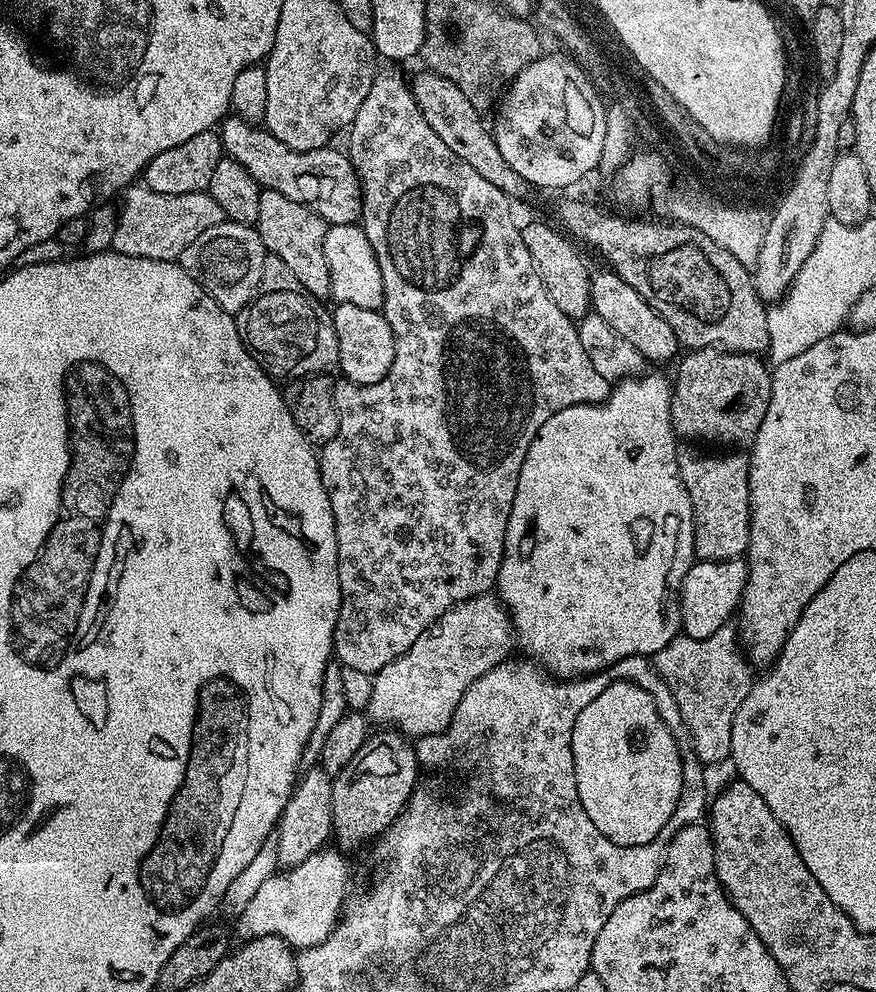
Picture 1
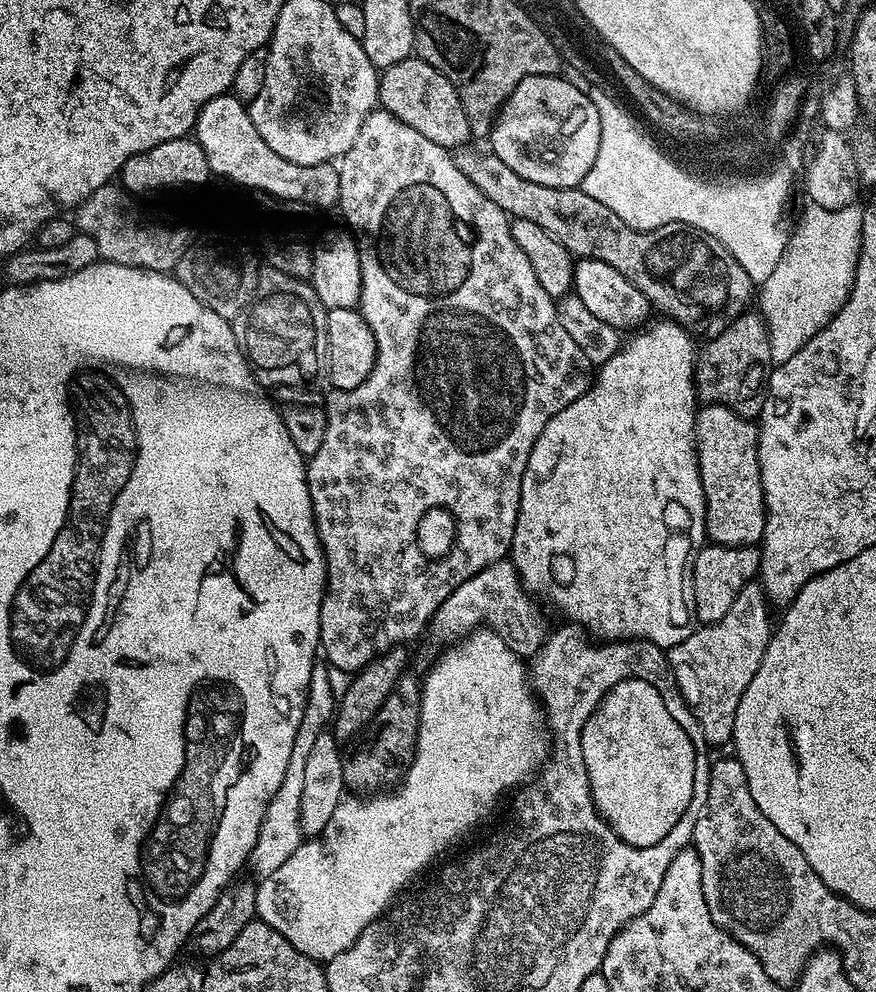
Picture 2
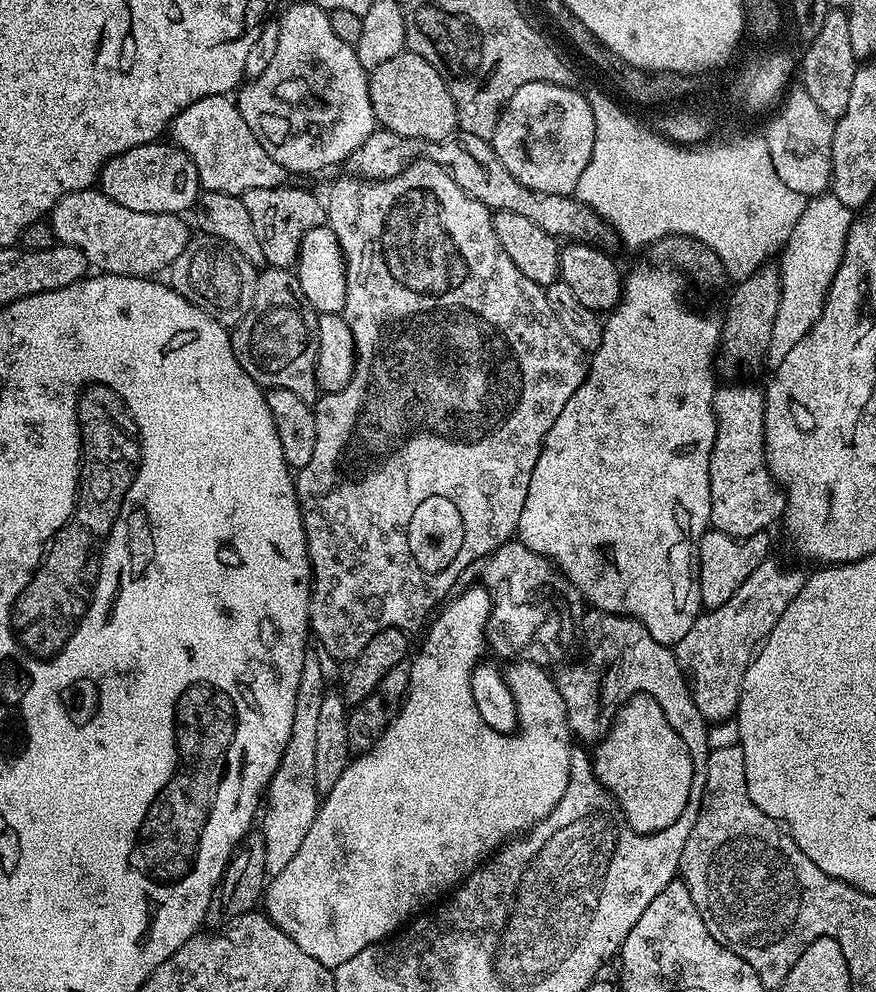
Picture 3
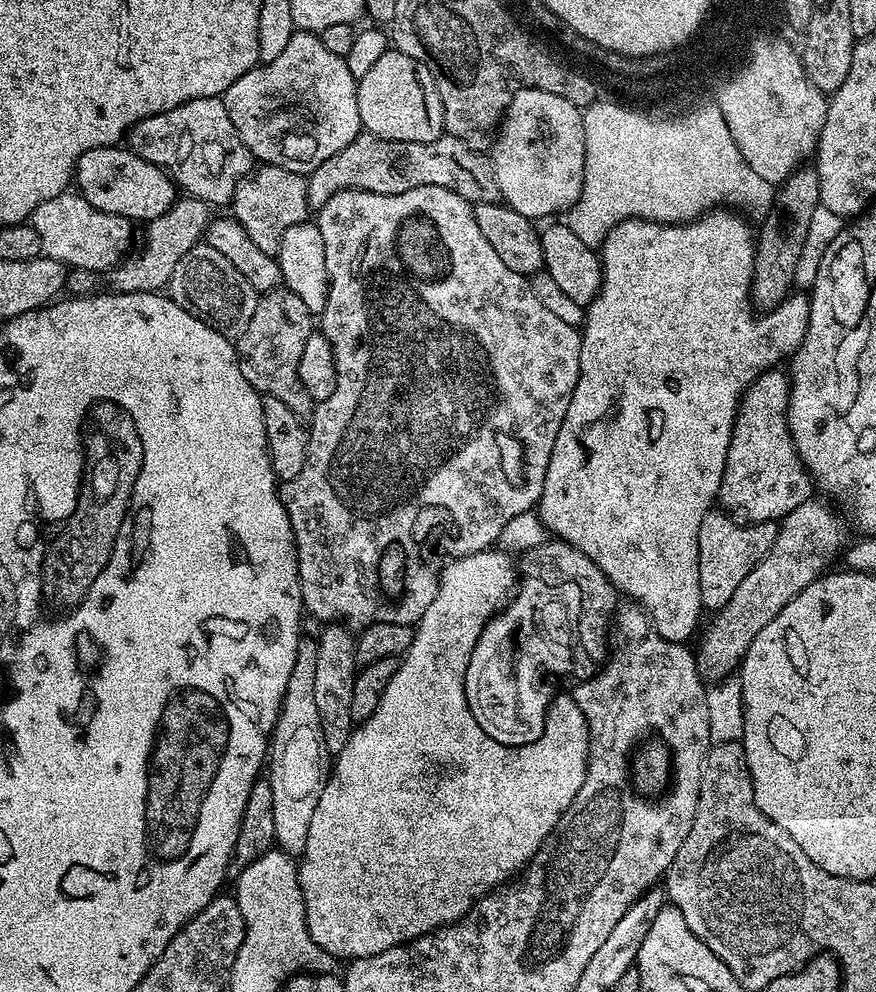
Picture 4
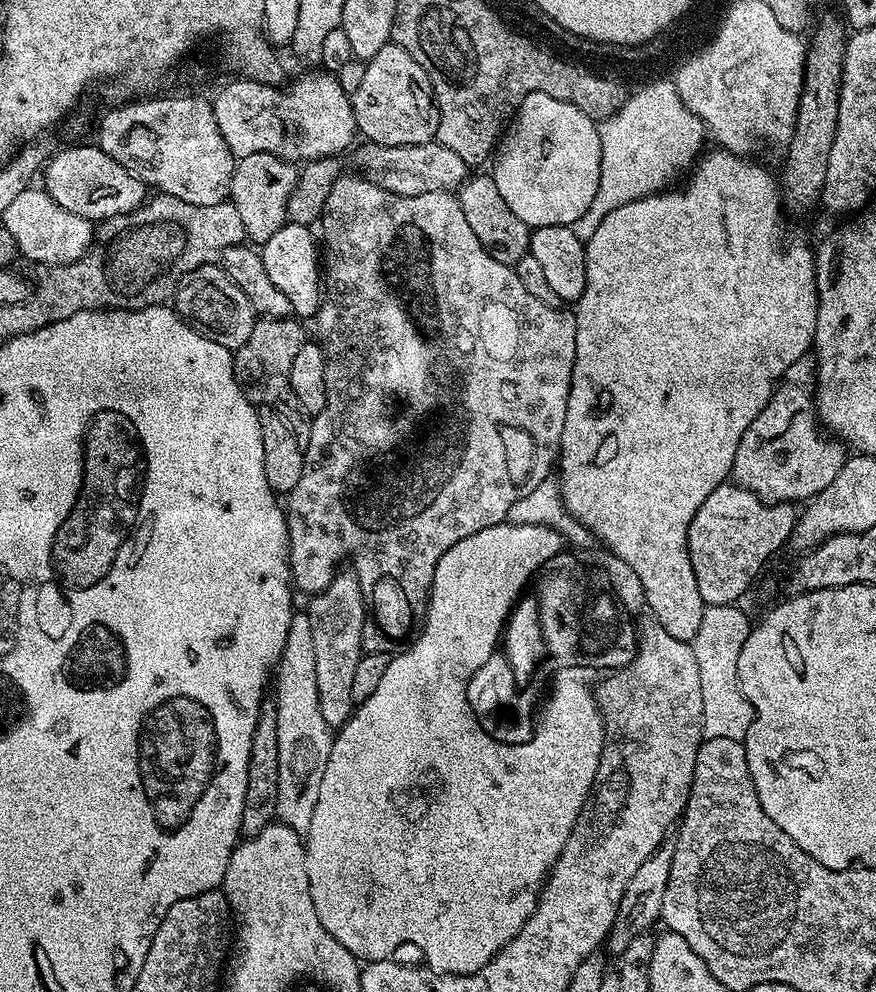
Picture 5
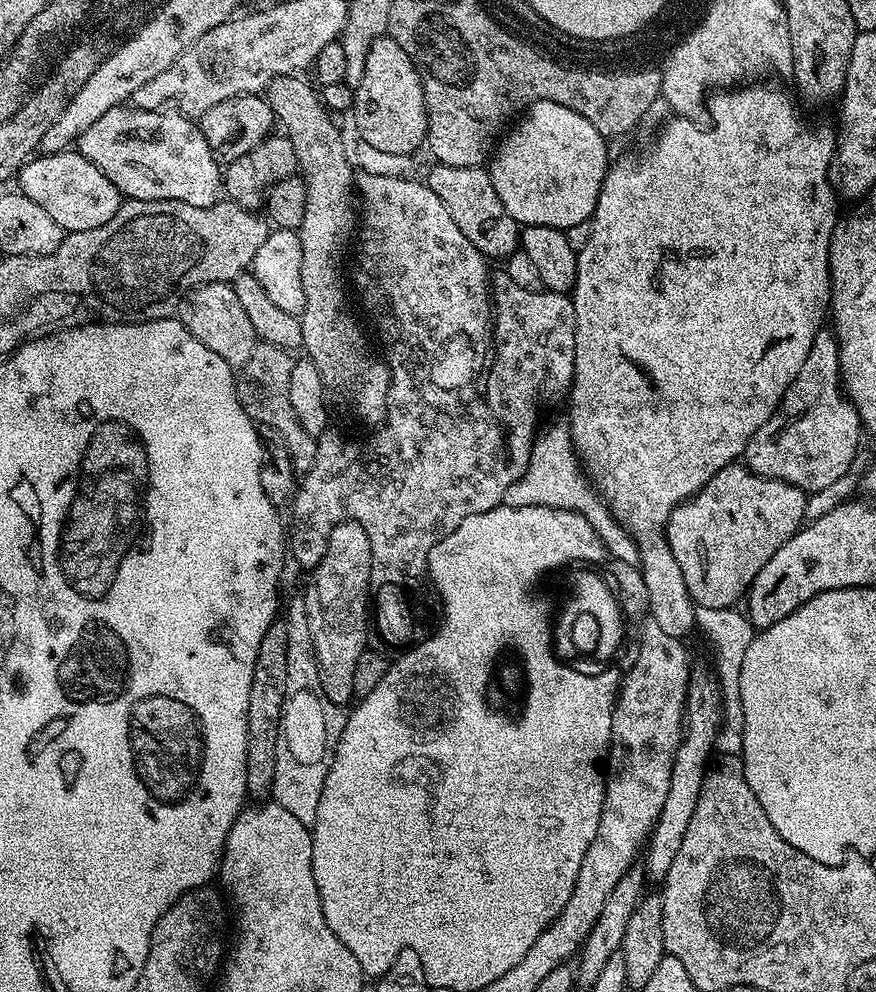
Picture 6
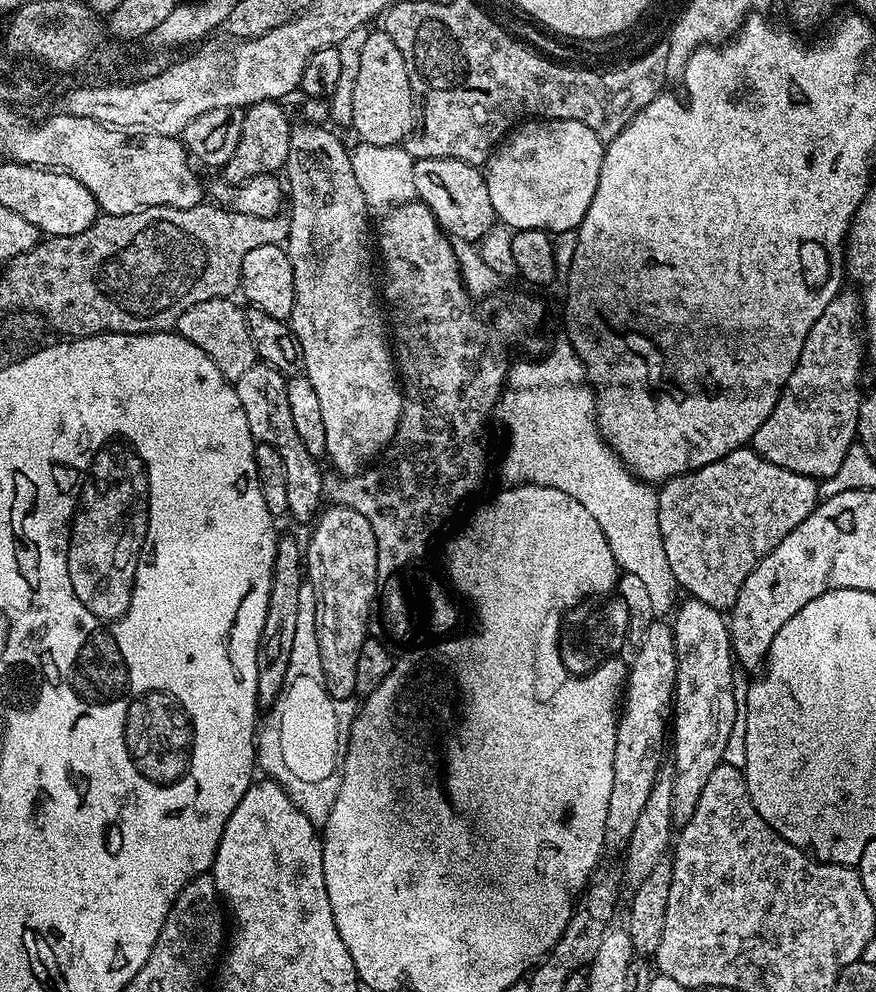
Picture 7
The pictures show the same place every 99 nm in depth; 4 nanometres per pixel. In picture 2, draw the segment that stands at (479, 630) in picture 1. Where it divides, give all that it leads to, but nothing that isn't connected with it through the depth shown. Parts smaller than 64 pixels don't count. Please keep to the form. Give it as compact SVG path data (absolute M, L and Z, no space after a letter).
M507 559L499 560L497 564L491 564L486 570L474 574L462 586L458 586L442 602L442 606L432 616L430 632L433 632L440 640L452 642L457 638L463 638L474 628L481 625L487 626L496 632L498 638L510 648L513 654L521 658L531 658L536 655L541 644L546 639L546 632L536 632L536 624L541 620L537 609L528 610L534 606L533 601L524 604L524 599L529 596L522 584L516 588L516 581L520 579L520 573Z

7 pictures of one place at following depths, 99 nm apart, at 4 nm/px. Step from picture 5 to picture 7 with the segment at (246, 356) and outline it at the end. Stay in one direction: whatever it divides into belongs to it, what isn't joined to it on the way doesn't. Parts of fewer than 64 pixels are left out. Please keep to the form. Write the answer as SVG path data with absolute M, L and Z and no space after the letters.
M263 362L252 364L250 370L246 370L246 374L234 382L238 402L242 402L242 410L246 410L246 426L250 426L253 441L272 446L282 460L282 471L286 476L287 515L296 520L310 520L317 511L316 504L322 500L325 479L320 476L317 457L302 446L302 438L298 438L298 430L294 430L290 402L286 399L287 385L285 373Z

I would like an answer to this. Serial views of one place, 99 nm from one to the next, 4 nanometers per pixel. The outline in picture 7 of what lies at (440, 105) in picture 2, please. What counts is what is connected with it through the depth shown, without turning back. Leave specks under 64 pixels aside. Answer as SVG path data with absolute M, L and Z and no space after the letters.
M383 30L369 31L366 42L362 45L362 58L358 61L358 78L354 82L354 114L352 115L351 131L354 130L360 135L359 139L366 144L374 146L390 146L391 144L399 145L400 140L412 128L412 108L414 112L414 97L412 87L410 86L410 74L406 66L406 58L402 58L402 50L398 50L398 46L394 46L394 38L390 38L390 34L386 34Z

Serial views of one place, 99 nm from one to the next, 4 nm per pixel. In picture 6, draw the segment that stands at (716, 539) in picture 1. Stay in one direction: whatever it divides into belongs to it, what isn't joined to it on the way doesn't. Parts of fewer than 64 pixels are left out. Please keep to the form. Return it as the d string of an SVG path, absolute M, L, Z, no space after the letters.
M820 330L810 346L810 354L806 354L806 362L802 362L801 368L794 374L794 382L790 382L786 394L780 399L780 407L766 422L766 426L759 428L754 438L750 438L742 460L754 474L793 484L805 494L811 494L826 490L826 486L838 482L842 474L853 471L852 463L860 448L860 432L860 415L840 382L840 347L831 331Z

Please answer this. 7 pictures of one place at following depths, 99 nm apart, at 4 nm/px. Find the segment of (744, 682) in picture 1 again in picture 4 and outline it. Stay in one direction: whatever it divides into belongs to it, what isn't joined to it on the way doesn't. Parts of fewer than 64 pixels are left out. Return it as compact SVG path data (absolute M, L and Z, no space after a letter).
M816 499L802 502L802 506L790 510L790 514L779 521L774 546L770 546L758 566L746 574L738 590L734 590L734 598L730 598L730 602L726 602L726 606L719 608L713 615L716 617L709 622L704 637L702 632L699 637L700 649L697 647L694 655L696 668L705 681L721 682L729 679L739 669L744 652L750 642L754 642L758 630L773 620L778 610L786 606L786 602L798 598L798 594L802 594L810 582L825 575L830 568L828 563L835 558L836 551L838 556L845 547L844 539L850 533L845 517L831 503Z

